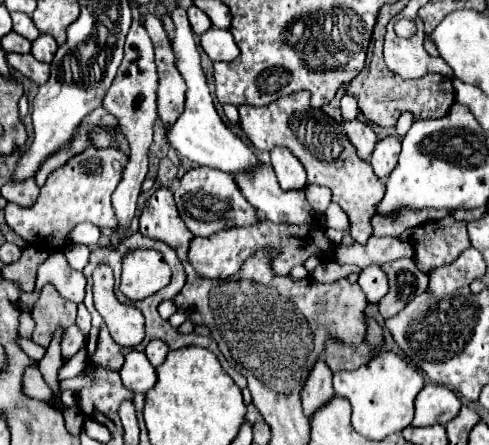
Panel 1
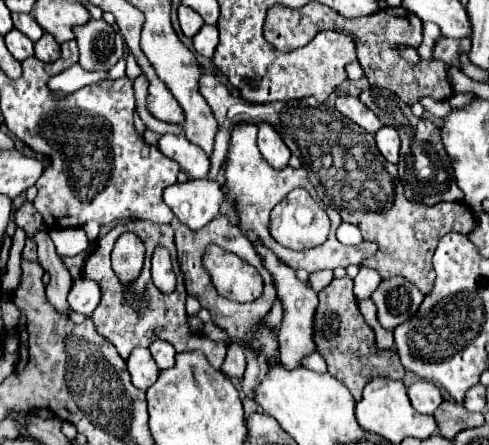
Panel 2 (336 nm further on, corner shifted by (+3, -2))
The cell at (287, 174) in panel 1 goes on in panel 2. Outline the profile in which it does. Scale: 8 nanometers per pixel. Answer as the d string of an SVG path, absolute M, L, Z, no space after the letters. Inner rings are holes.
M261 122L259 124L259 150L263 154L263 158L273 166L273 168L285 168L289 162L289 148L285 146L285 142L281 140L281 136L273 130L273 126L269 126L269 122Z

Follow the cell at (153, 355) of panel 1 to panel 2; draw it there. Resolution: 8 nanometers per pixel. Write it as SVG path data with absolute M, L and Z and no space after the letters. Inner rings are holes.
M157 340L157 342L153 342L151 346L149 346L149 350L151 350L151 354L153 354L153 358L155 358L155 362L157 362L157 366L159 366L159 370L165 370L165 368L171 368L173 364L175 364L175 348L169 344L169 342L165 342L165 340Z

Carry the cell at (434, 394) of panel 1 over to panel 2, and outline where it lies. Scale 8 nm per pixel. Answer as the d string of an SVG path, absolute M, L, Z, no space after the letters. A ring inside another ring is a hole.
M417 380L407 388L407 396L413 404L413 408L421 414L433 414L437 406L443 402L441 390L427 380Z

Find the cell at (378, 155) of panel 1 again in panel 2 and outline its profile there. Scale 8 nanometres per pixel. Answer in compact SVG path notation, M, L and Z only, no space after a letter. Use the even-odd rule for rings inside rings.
M383 126L375 134L375 140L377 140L377 148L385 156L385 160L389 160L391 164L397 164L397 160L399 160L399 134L397 134L397 130L393 130L391 126Z

